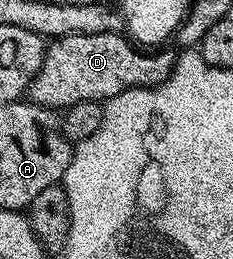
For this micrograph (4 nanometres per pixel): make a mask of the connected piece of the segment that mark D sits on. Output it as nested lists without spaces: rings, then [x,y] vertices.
[[[70,33],[67,37],[52,40],[47,45],[41,71],[31,81],[26,96],[33,105],[59,111],[78,101],[102,103],[126,89],[158,85],[174,70],[174,56],[159,53],[150,57],[147,54],[150,52],[135,51],[136,46],[119,33]]]

